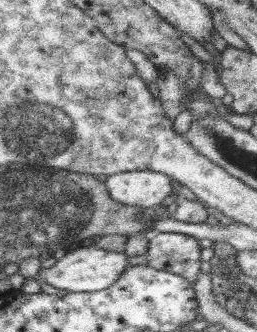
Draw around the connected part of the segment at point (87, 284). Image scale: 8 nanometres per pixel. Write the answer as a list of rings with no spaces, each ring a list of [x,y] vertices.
[[[95,246],[81,247],[65,254],[50,269],[41,269],[35,278],[39,284],[51,284],[58,290],[97,292],[114,285],[129,265],[129,256],[125,252],[115,253]]]

